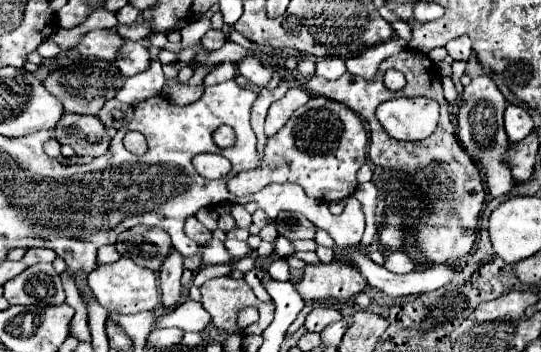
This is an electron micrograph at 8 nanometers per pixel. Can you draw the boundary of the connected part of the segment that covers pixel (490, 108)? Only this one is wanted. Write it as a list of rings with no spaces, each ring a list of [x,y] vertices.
[[[490,76],[474,78],[468,86],[464,86],[462,104],[458,110],[458,140],[464,146],[464,150],[472,156],[472,160],[480,166],[492,198],[510,192],[510,188],[514,186],[514,178],[506,160],[510,142],[504,132],[502,114],[504,114],[504,96]]]

